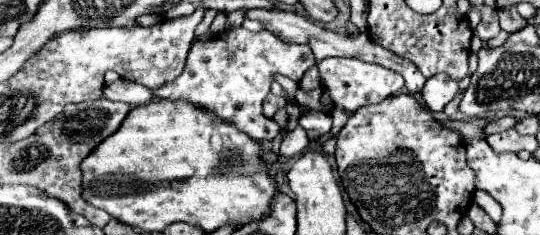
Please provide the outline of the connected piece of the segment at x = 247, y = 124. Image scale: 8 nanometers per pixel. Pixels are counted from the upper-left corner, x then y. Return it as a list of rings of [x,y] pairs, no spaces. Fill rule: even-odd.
[[[234,28],[216,34],[206,44],[194,42],[184,72],[174,82],[154,90],[154,96],[174,102],[192,102],[214,116],[224,118],[224,122],[240,128],[240,132],[246,132],[254,140],[272,140],[280,128],[262,114],[262,102],[270,92],[272,76],[278,72],[300,82],[304,72],[314,64],[314,54],[304,44],[286,44],[268,30],[248,32],[246,28]]]

